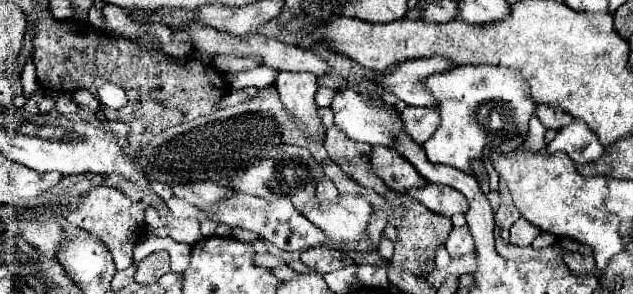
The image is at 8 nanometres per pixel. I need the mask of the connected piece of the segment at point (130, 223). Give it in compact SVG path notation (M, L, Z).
M96 187L92 189L82 201L78 201L76 209L68 215L68 221L80 229L90 231L96 235L112 253L116 269L128 269L132 261L132 249L134 245L146 235L144 231L144 203L130 201L126 195L112 187Z

